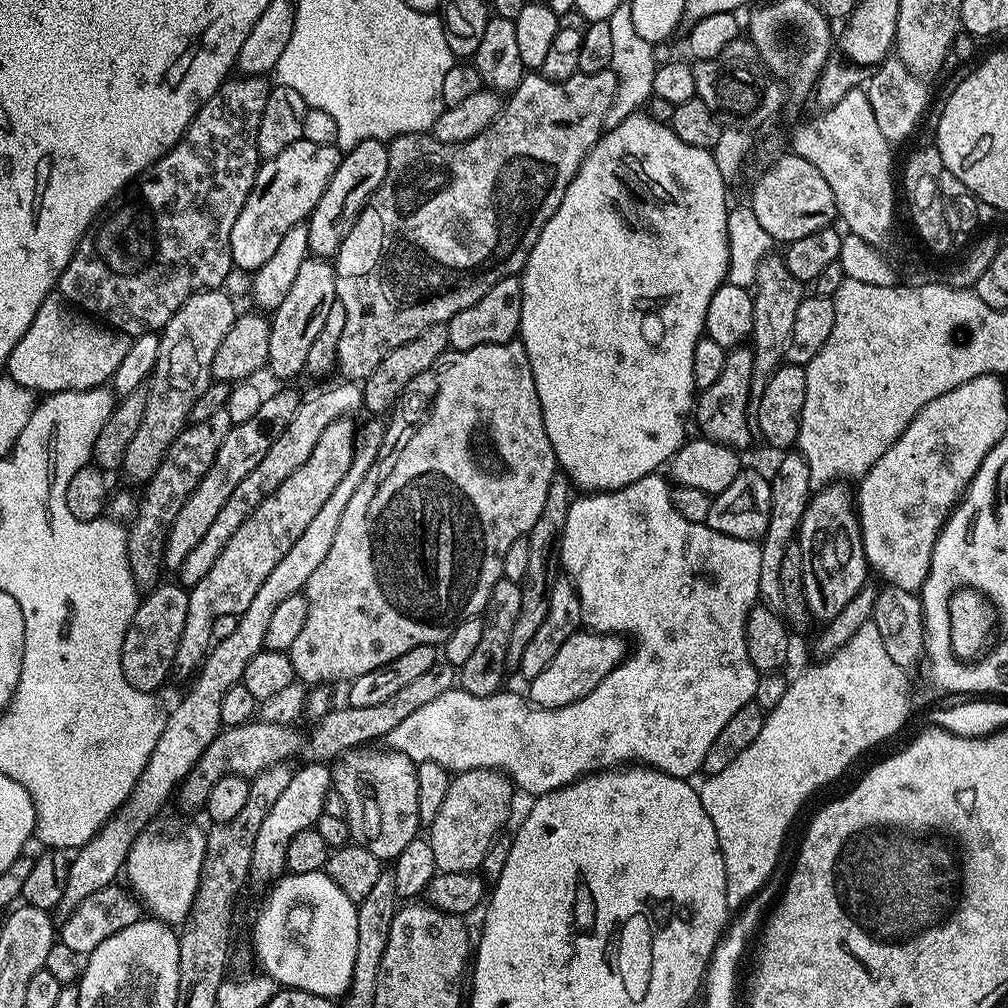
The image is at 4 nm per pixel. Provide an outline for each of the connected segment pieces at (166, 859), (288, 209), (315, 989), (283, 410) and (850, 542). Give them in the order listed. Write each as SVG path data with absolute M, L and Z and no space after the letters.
M164 819L153 820L140 831L128 851L123 875L128 876L126 884L131 895L139 901L149 917L169 926L180 926L188 919L198 894L206 832L203 827L200 829L198 825L187 824L184 820Z
M302 139L286 146L282 154L261 163L254 186L234 222L234 230L230 230L230 254L237 269L251 274L261 268L272 257L274 250L278 250L284 235L294 226L307 221L314 206L318 206L318 198L322 198L326 186L330 186L330 178L334 178L334 170L338 170L341 155L341 149L336 144L319 144Z
M322 870L297 876L285 874L267 892L268 901L252 932L263 975L276 981L280 988L343 997L354 974L354 954L358 954L357 905Z
M292 386L281 388L284 389L273 396L265 395L262 406L258 406L254 418L241 424L233 424L232 429L226 434L218 454L214 454L210 470L206 470L202 482L198 482L190 498L186 498L182 510L178 510L174 522L168 528L168 540L164 544L165 569L178 570L182 566L186 554L194 550L195 544L206 535L206 530L210 530L210 522L214 522L218 510L222 510L222 506L226 506L226 502L234 494L234 486L238 486L238 482L242 482L242 478L246 478L246 474L250 474L250 470L254 470L254 466L262 462L266 450L270 450L270 446L278 442L278 437L284 433L286 426L290 426L290 418L294 418L294 414L300 408L302 396L299 396Z
M844 482L827 485L815 493L809 499L806 510L802 514L802 522L800 523L800 531L798 533L798 541L800 544L800 562L802 565L802 583L804 586L804 605L808 607L808 615L813 621L827 622L834 618L834 614L838 614L838 610L842 610L842 606L846 602L850 602L850 598L854 598L854 594L858 594L858 590L862 590L864 585L870 580L870 565L868 559L864 557L864 547L862 546L862 538L860 537L860 521L856 519L856 510L854 507L854 496Z

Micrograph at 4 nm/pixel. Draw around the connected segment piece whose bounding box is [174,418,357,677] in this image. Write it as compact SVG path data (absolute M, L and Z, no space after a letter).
M341 418L330 422L318 438L318 446L314 446L314 454L255 508L234 530L230 542L218 554L214 566L210 566L210 574L198 582L198 586L191 588L188 594L188 609L186 610L186 626L182 626L182 638L178 638L178 652L174 665L175 675L191 677L197 671L210 647L214 618L222 614L236 616L250 606L254 594L258 594L258 586L266 582L270 570L278 566L278 561L286 555L286 550L298 542L302 530L318 514L318 509L330 498L334 486L342 482L343 475L349 469L350 458L354 456L354 442L356 441L357 425L348 418Z

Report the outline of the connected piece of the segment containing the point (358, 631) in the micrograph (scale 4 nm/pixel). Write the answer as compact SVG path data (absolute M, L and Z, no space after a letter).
M517 338L501 344L474 346L461 352L449 350L442 353L439 360L456 362L450 372L444 374L442 390L412 390L410 385L406 386L390 416L398 428L394 446L378 456L366 478L362 478L362 486L354 490L354 498L350 498L342 513L342 523L338 525L338 534L330 551L306 582L302 593L306 600L306 620L302 622L298 638L294 638L294 646L287 651L296 671L296 680L305 685L332 686L340 679L351 682L386 662L394 662L394 658L406 654L406 650L414 650L414 646L443 645L456 624L483 613L490 590L494 590L502 578L502 558L506 558L506 550L510 550L516 540L525 539L542 514L550 482L558 475L558 465L550 438L546 438L542 406L538 402L538 390L534 386L534 374L530 370L530 358L526 358L524 343Z

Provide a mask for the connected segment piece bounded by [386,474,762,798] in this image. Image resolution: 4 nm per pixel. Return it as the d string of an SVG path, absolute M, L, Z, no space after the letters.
M653 474L646 478L638 478L638 482L634 482L630 486L620 488L616 492L598 492L595 494L580 494L573 499L570 510L566 514L566 522L564 528L560 531L558 537L558 556L560 552L560 564L564 567L563 575L567 577L573 588L576 589L576 598L580 603L580 619L583 627L590 632L599 632L601 634L625 634L629 632L630 635L636 639L636 649L629 651L623 662L617 665L616 668L610 670L602 682L598 682L598 686L594 686L594 690L590 690L590 694L586 694L586 698L582 698L578 702L574 702L570 706L562 706L561 708L538 708L528 703L527 699L523 695L520 696L516 692L508 692L509 690L501 690L490 694L489 696L475 696L469 692L464 691L459 686L453 686L450 690L446 690L446 694L440 695L439 698L434 698L434 702L428 703L426 706L421 706L415 712L410 714L410 718L406 718L399 724L394 726L394 730L390 730L390 734L386 738L386 744L393 752L404 752L406 758L410 758L414 763L421 764L422 762L436 762L438 766L448 769L449 773L455 774L457 772L469 772L470 770L478 770L479 768L490 768L501 774L506 774L508 779L512 781L513 785L517 789L520 788L524 792L529 792L529 797L535 798L537 796L544 796L548 792L553 792L559 788L565 788L566 785L574 783L575 780L579 780L581 776L591 776L594 772L607 772L613 768L619 768L621 766L647 766L650 768L656 768L659 772L665 772L671 776L678 776L681 778L692 778L695 772L699 773L704 766L704 759L706 758L706 750L710 750L710 745L713 744L714 738L718 738L718 733L722 731L722 726L726 726L726 722L730 722L730 718L734 718L734 714L738 714L738 710L742 710L742 706L753 703L754 690L756 689L756 682L758 679L758 673L756 668L750 662L750 654L746 650L746 622L748 621L748 615L750 610L757 603L759 597L759 562L762 559L760 553L760 544L743 540L742 538L734 538L733 536L727 536L721 532L716 532L713 528L708 527L707 523L695 524L690 522L686 518L682 518L682 514L678 514L678 510L674 510L674 502L672 501L672 488L669 481L665 479L663 475Z

